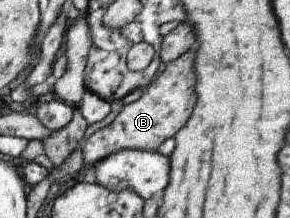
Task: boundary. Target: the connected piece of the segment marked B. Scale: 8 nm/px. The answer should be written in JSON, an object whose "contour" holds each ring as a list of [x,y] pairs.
{"contour":[[[185,20],[175,30],[166,34],[160,50],[160,59],[166,64],[165,70],[143,88],[141,98],[126,104],[108,126],[97,130],[85,140],[83,148],[84,169],[82,173],[85,169],[92,169],[96,162],[103,160],[106,156],[118,150],[141,149],[155,152],[161,144],[168,138],[174,137],[185,126],[191,116],[191,112],[193,112],[193,108],[195,108],[195,100],[197,100],[197,94],[195,94],[197,74],[195,74],[195,64],[193,64],[195,62],[195,52],[188,51],[193,46],[193,42],[195,42],[195,32],[193,32],[193,26],[191,26],[189,20]]]}

